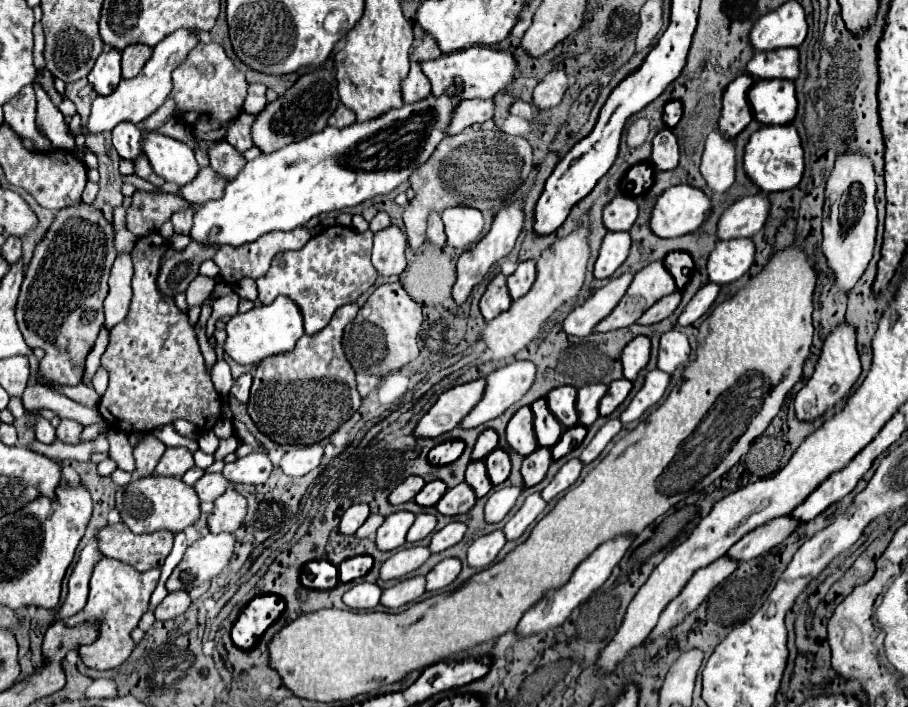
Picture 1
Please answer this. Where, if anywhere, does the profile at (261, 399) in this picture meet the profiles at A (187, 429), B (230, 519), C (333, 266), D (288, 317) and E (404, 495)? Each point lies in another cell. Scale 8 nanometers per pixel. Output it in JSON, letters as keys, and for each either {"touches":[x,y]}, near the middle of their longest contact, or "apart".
{"A":"apart","B":"apart","C":{"touches":[330,319]},"D":{"touches":[283,352]},"E":"apart"}

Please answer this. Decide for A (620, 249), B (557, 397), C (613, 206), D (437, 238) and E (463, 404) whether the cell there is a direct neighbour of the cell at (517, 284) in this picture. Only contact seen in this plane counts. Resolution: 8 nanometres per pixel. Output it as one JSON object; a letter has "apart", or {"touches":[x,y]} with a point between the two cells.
{"A":"apart","B":"apart","C":"apart","D":"apart","E":"apart"}

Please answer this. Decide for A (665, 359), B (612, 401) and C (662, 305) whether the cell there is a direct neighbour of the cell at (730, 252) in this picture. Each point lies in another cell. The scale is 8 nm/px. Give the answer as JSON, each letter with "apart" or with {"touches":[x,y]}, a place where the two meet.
{"A":"apart","B":"apart","C":"apart"}

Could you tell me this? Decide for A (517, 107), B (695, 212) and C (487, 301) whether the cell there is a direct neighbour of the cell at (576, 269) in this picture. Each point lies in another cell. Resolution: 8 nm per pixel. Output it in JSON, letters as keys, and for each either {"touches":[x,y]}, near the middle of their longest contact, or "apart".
{"A":"apart","B":"apart","C":{"touches":[501,312]}}

